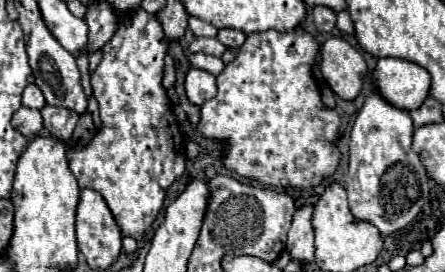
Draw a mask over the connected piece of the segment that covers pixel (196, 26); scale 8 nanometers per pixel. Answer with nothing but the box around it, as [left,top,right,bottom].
[188,18,218,36]

